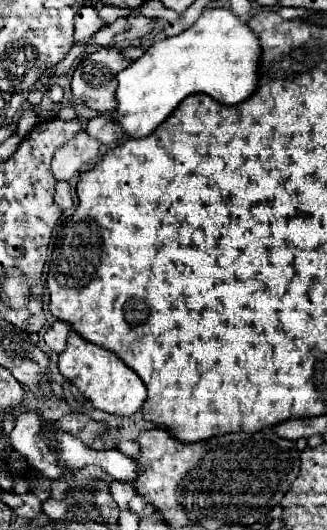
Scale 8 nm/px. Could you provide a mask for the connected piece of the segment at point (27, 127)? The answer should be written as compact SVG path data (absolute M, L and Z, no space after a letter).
M28 109L28 111L24 111L24 113L22 113L22 117L20 117L20 123L18 123L16 133L22 133L22 137L26 137L26 135L34 129L34 125L36 125L36 123L38 123L36 113L34 113L32 109Z

